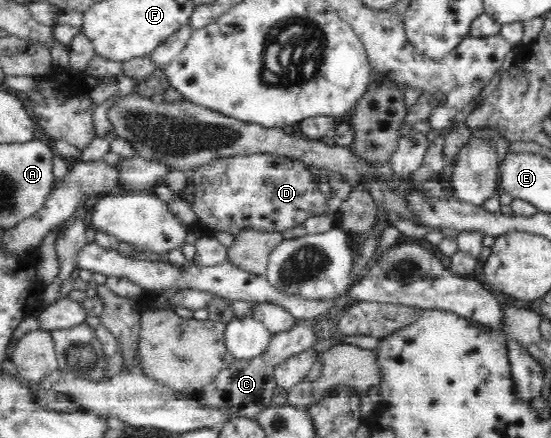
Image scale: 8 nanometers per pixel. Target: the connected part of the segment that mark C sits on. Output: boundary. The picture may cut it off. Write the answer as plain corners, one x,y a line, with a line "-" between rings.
300,321
298,328
288,332
288,334
280,334
280,336
272,337
272,342
268,346
268,350
258,358
252,361
236,362
228,368
222,370
216,380
208,384
199,394
192,396
198,402
198,407
206,407
210,411
218,411
226,417
226,422
233,418
250,419
256,421
260,413
267,411
267,408
272,406
272,398
274,398
274,390
276,384
274,382
273,372
280,364
304,354
304,352
312,350
312,347
317,343
312,326
316,321

